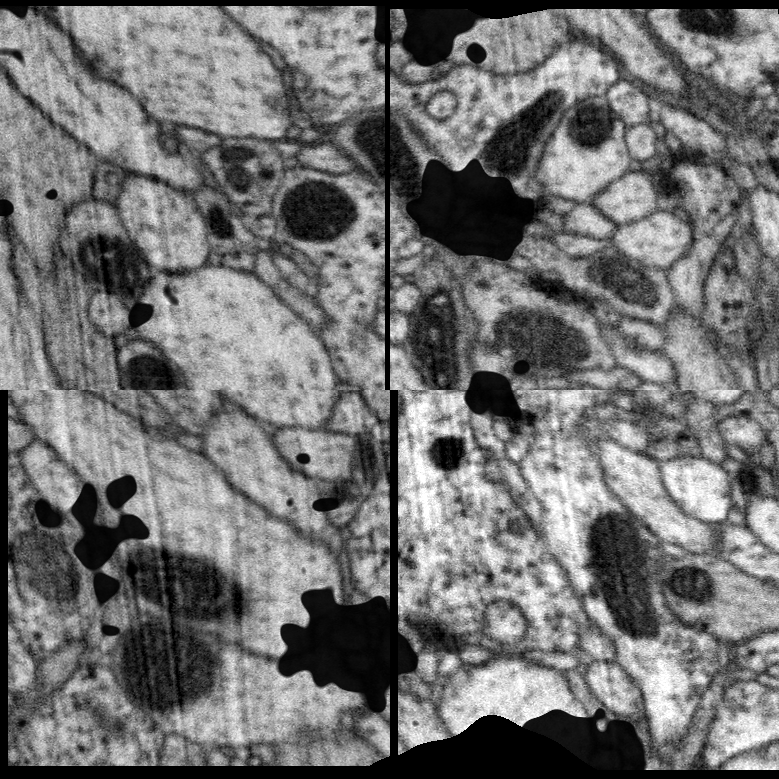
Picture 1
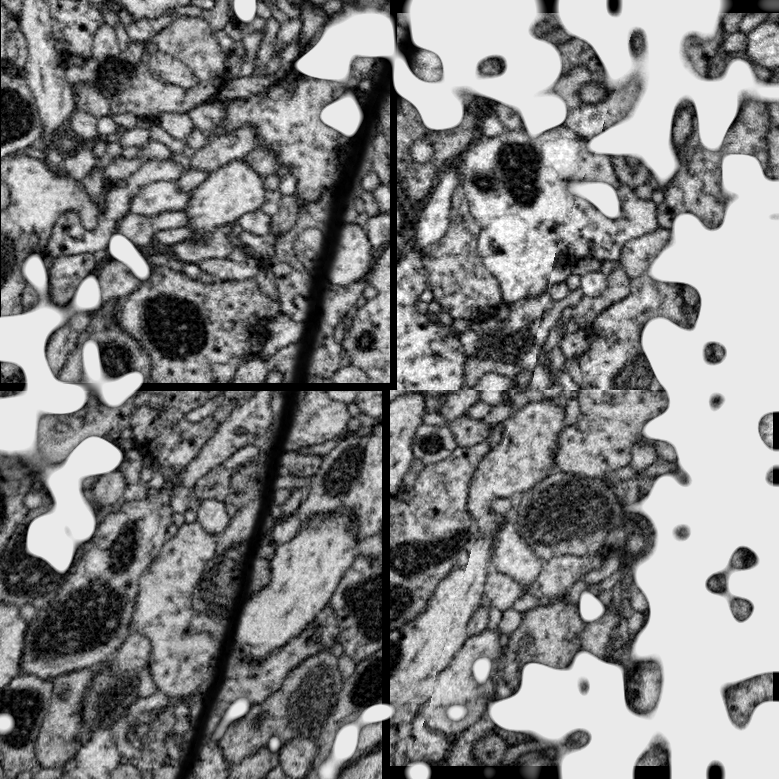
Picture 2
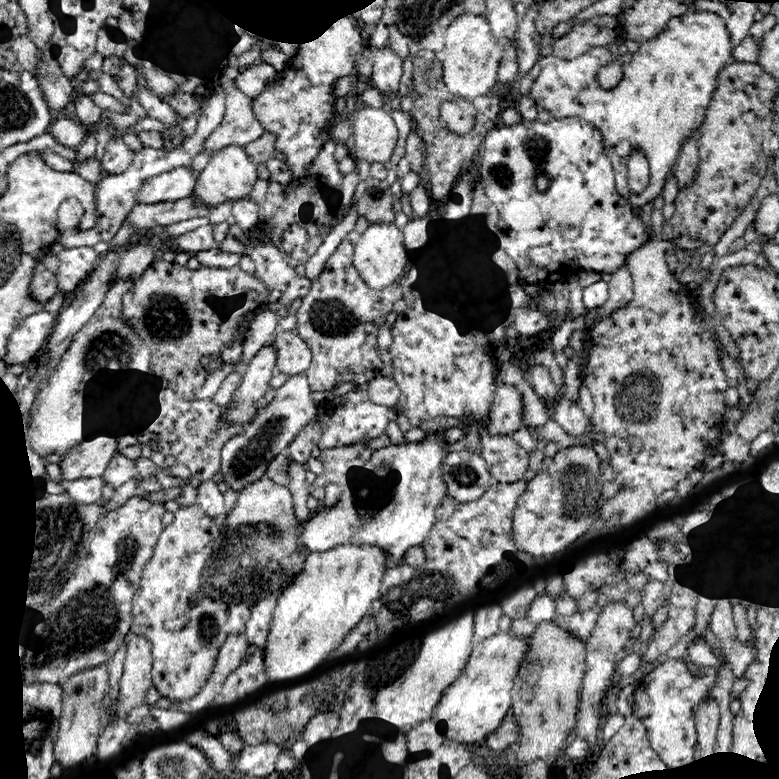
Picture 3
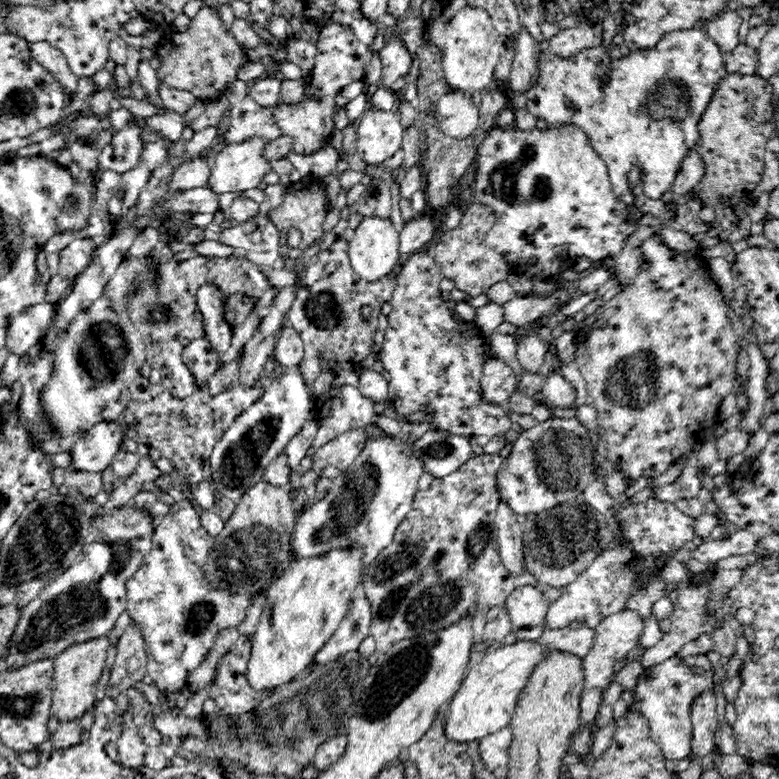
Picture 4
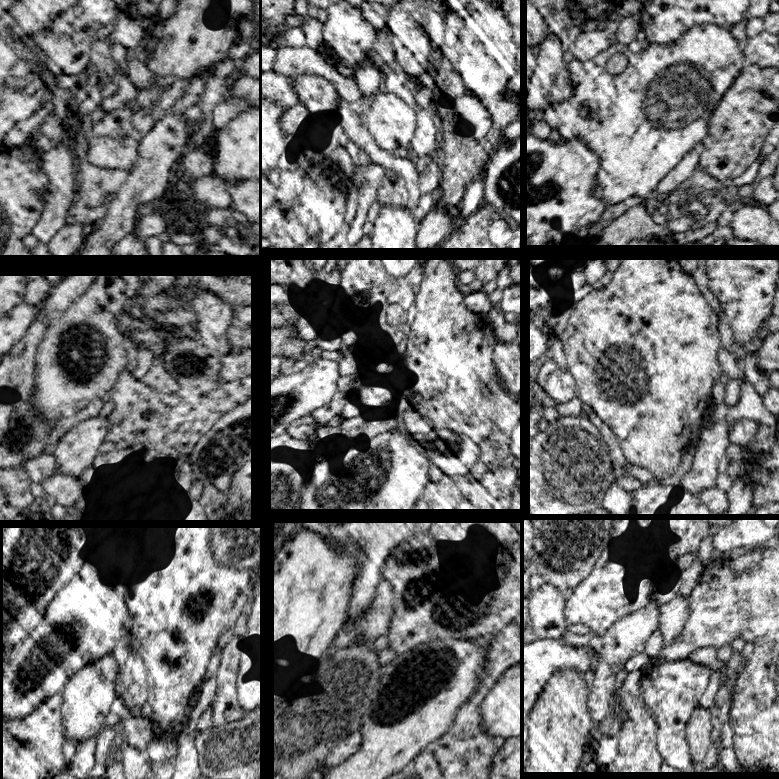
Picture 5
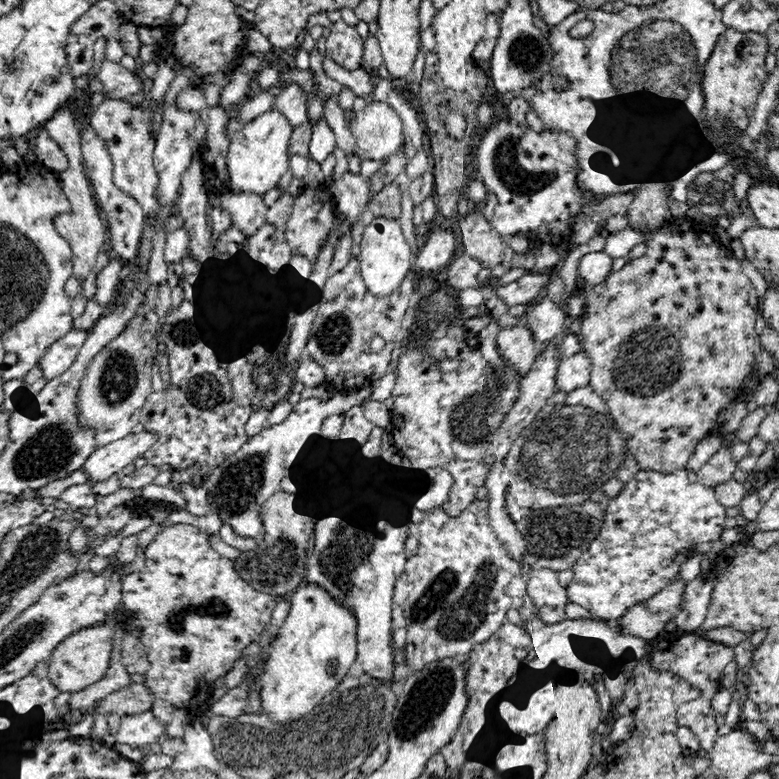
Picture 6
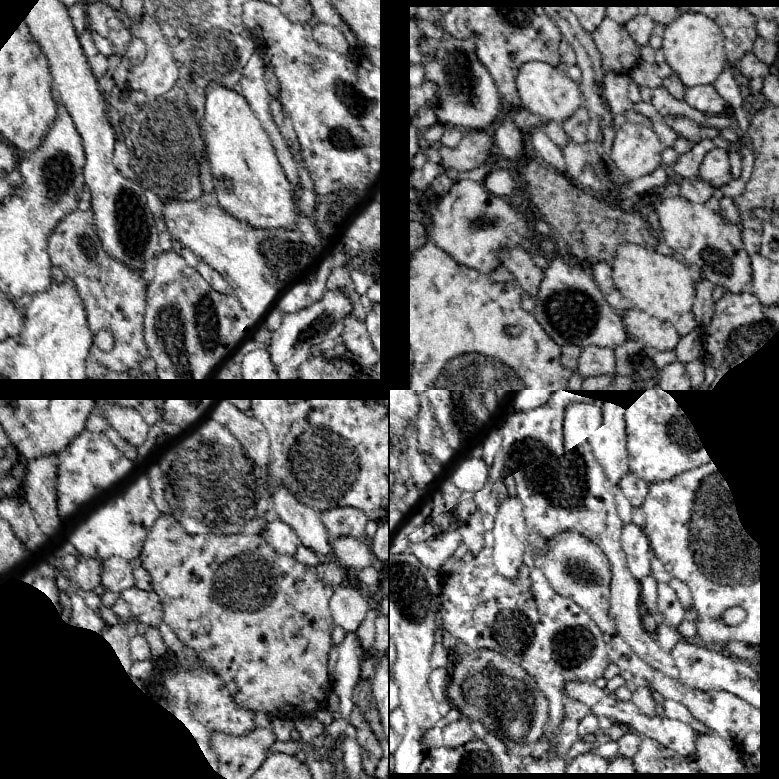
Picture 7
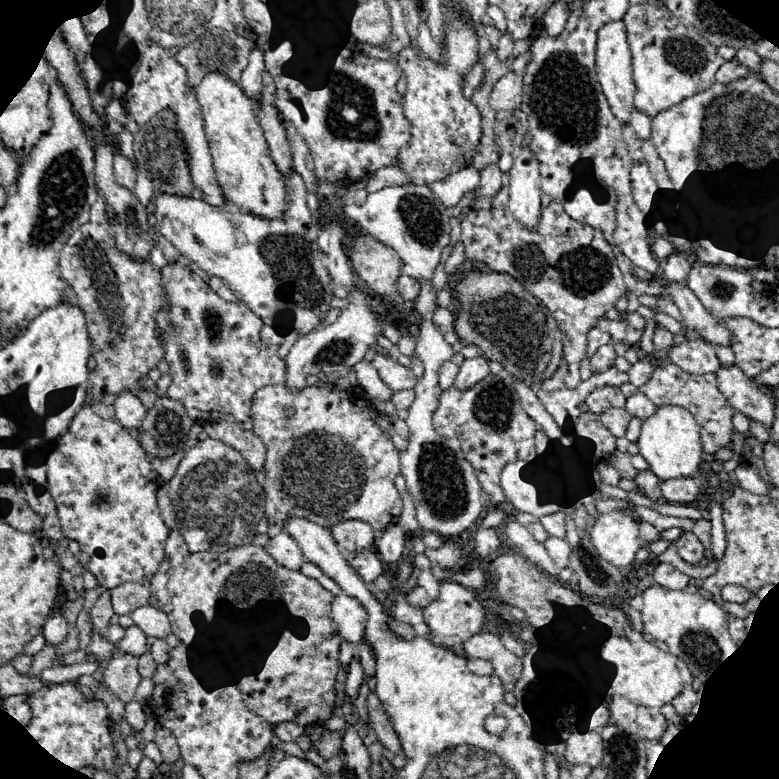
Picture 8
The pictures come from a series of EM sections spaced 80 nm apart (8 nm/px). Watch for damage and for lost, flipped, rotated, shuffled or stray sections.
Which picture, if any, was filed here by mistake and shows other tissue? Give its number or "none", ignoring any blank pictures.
1

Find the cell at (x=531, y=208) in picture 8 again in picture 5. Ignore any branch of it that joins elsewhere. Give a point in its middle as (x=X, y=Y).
(x=75, y=451)

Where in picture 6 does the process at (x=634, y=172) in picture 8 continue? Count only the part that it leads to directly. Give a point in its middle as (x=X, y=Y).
(x=65, y=351)

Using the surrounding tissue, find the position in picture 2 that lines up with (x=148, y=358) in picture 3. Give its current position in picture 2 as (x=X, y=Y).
(x=156, y=363)

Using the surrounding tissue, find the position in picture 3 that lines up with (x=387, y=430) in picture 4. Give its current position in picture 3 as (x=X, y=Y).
(x=403, y=444)

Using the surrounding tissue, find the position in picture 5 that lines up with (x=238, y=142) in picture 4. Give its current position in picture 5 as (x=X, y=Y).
(x=233, y=124)

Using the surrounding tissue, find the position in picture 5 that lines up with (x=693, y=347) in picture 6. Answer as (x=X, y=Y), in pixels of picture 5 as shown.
(x=659, y=361)

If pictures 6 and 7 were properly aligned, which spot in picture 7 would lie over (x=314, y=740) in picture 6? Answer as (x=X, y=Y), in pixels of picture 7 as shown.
(x=181, y=116)

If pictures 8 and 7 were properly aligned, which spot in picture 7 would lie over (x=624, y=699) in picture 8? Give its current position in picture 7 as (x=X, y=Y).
(x=640, y=314)

